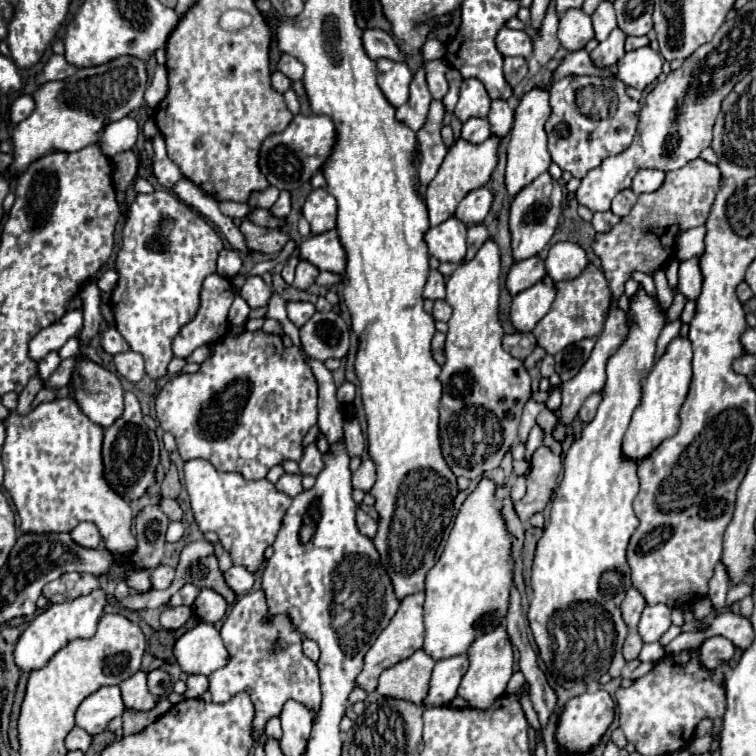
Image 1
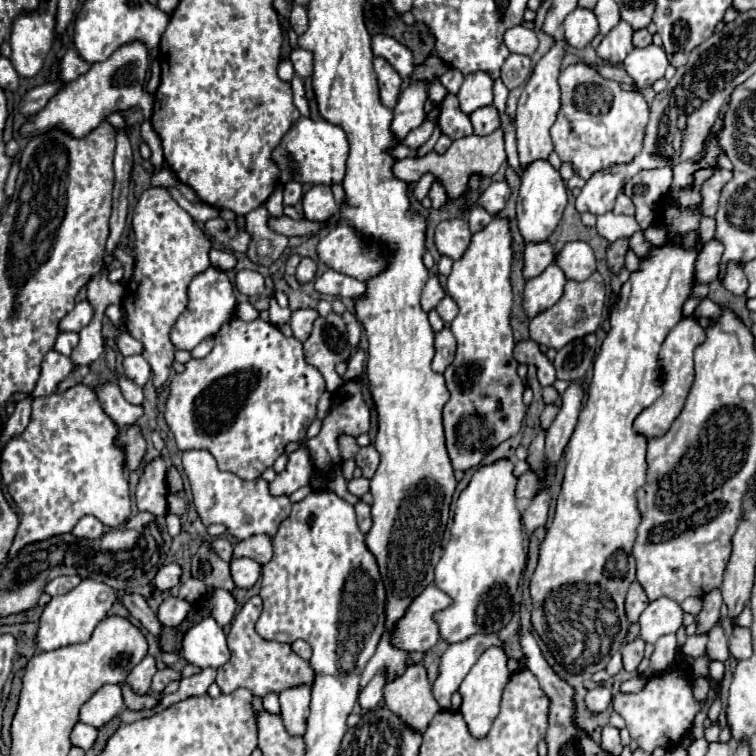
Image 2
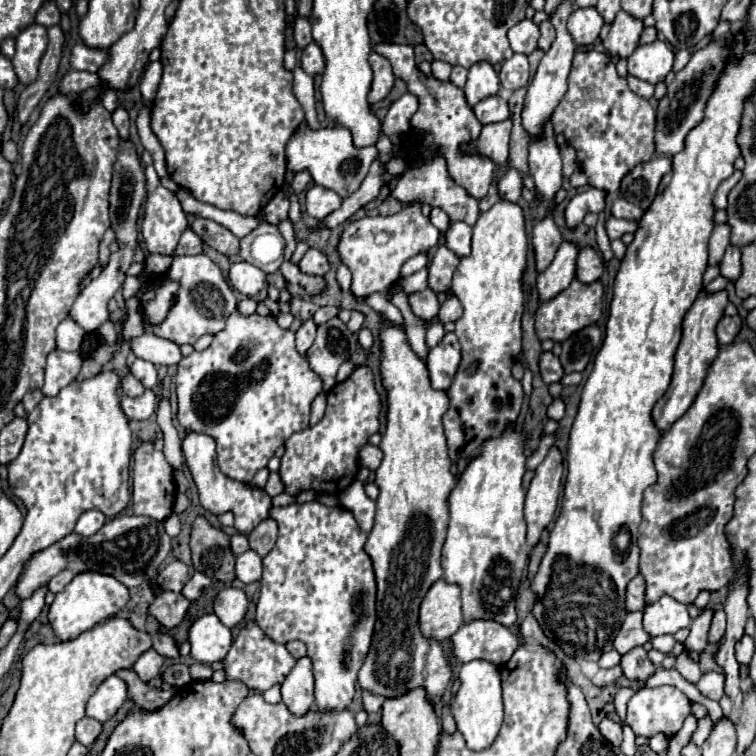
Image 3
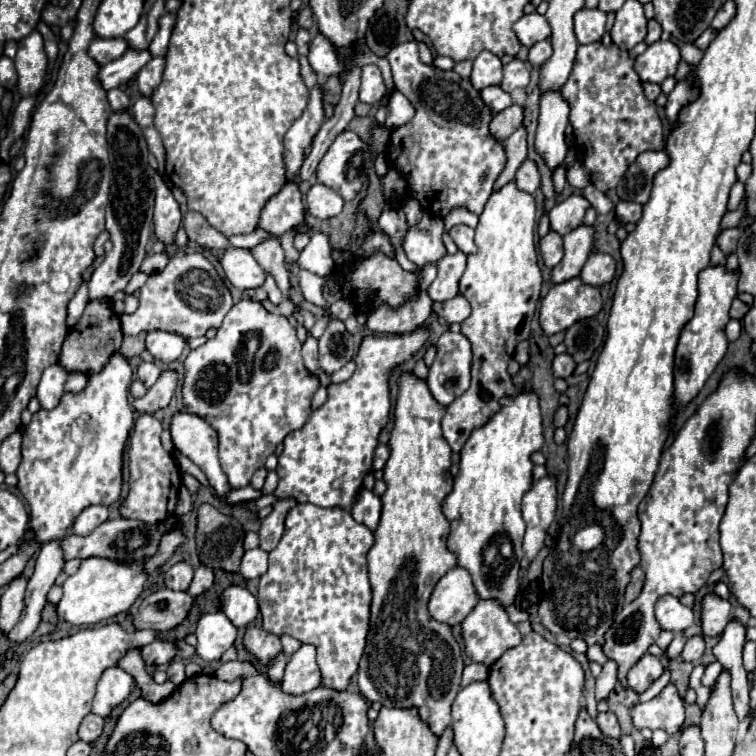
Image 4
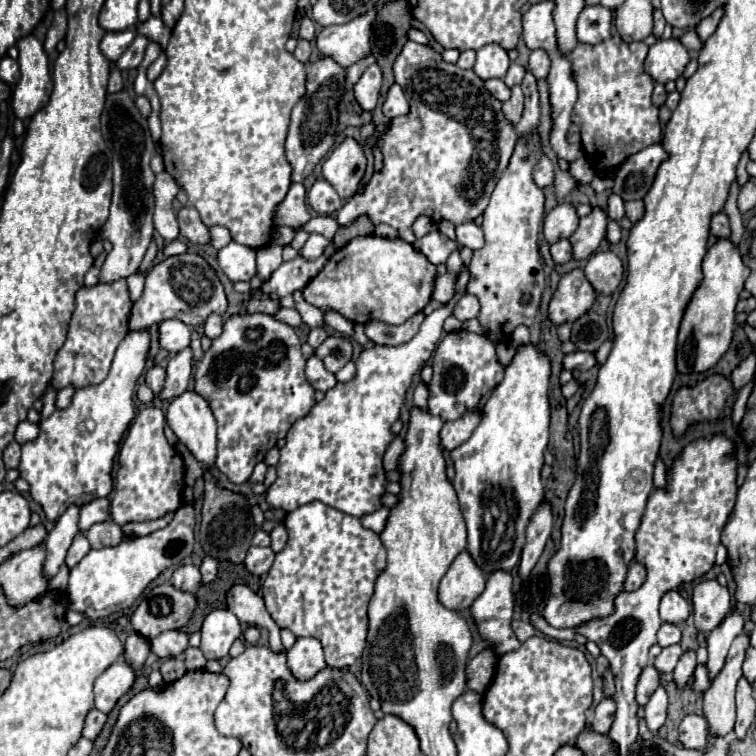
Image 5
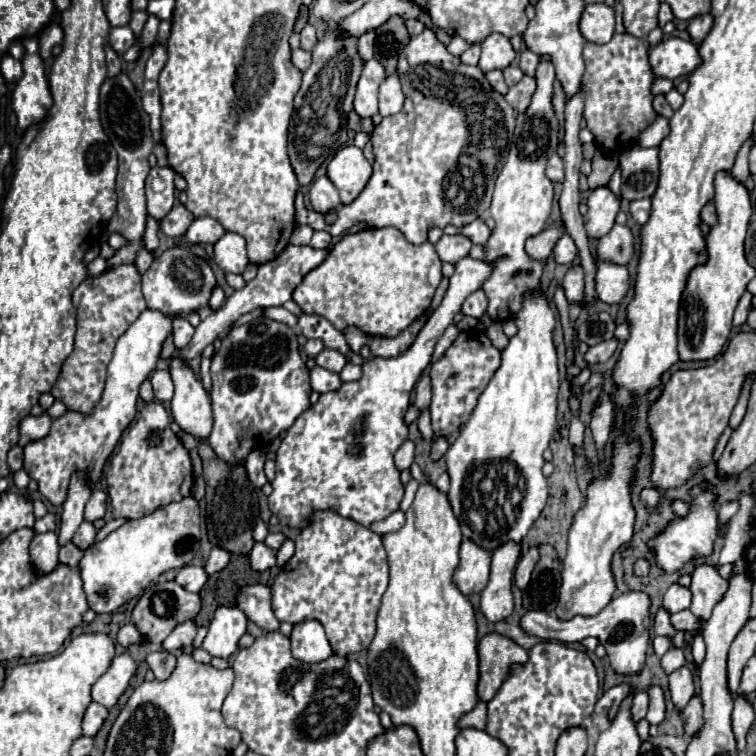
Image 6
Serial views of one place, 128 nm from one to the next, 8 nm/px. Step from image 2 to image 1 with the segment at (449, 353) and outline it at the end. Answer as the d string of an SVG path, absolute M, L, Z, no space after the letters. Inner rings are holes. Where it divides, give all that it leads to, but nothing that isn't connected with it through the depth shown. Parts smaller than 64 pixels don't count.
M436 332L432 338L432 356L438 364L444 364L444 340L446 336L442 332Z

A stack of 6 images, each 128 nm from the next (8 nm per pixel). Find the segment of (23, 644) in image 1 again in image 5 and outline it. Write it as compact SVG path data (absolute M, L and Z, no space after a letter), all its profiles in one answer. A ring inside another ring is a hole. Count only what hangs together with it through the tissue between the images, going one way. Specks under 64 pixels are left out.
M180 506L174 514L174 520L158 532L150 536L124 540L114 548L90 550L82 562L70 570L66 596L68 596L68 610L80 612L90 620L106 618L118 610L130 608L134 600L144 592L144 588L158 578L170 566L178 566L184 558L192 554L194 544L194 508Z

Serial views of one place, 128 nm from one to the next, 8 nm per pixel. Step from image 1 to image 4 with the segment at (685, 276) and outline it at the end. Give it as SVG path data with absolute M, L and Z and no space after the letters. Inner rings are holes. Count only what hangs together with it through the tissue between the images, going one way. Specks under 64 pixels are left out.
M740 204L740 208L734 210L734 212L726 212L724 218L722 218L720 228L722 228L722 230L726 230L726 228L736 228L738 222L740 222L740 216L742 216L742 214L744 214L744 204Z

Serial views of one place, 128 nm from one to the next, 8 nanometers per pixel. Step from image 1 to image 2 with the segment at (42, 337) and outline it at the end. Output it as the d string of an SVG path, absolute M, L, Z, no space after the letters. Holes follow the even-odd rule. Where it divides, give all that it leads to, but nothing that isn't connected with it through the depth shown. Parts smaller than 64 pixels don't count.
M88 300L78 302L78 304L74 306L74 310L68 312L68 314L64 316L64 320L60 320L58 332L80 332L84 326L90 324L92 314L94 314L94 310L92 310L92 306L88 304Z

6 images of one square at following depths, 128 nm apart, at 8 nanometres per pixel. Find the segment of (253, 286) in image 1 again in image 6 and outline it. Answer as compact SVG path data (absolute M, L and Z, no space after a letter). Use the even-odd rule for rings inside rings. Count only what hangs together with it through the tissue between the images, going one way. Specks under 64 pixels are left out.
M226 232L216 244L214 244L214 260L224 272L242 274L246 270L248 254L246 254L246 240L240 234Z

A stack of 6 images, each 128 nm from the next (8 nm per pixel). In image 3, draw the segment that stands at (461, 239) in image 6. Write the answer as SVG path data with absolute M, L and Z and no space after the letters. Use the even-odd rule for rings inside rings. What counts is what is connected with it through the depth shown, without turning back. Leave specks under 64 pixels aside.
M414 200L394 216L362 218L350 222L348 228L344 228L338 242L338 256L340 262L346 264L352 272L351 292L360 302L372 292L388 290L400 276L400 266L408 258L420 252L428 252L438 244L440 232L426 216L422 216L420 204L420 200Z

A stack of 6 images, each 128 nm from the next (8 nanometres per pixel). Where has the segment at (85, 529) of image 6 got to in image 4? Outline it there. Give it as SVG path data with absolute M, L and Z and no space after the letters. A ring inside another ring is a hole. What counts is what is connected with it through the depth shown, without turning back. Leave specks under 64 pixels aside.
M76 558L76 560L68 560L68 562L64 564L64 568L62 568L62 572L58 574L56 584L62 584L68 576L72 576L72 574L78 570L78 566L80 566L80 560L78 560L78 558Z

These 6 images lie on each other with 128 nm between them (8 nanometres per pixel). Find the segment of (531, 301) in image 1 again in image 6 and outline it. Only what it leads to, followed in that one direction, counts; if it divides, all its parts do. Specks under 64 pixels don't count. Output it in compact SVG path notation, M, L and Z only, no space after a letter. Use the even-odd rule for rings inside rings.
M608 188L592 190L588 198L588 214L584 216L584 228L588 238L600 238L610 232L614 226L614 218L620 210L618 198Z

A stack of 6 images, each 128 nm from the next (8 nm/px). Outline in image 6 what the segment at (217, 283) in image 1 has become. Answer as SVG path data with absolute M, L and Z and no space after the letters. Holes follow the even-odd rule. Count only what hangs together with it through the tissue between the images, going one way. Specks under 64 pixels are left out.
M174 246L154 258L152 266L142 276L142 292L146 306L150 310L160 310L166 316L172 314L190 314L208 306L212 290L216 288L216 276L208 262L196 256L190 248Z

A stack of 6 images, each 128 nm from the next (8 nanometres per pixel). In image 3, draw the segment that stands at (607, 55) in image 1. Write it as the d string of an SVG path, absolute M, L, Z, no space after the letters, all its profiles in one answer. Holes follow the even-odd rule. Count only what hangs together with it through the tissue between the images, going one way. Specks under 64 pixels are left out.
M618 12L606 38L606 54L612 58L628 58L636 50L642 30L644 24L640 20L632 18L626 12Z

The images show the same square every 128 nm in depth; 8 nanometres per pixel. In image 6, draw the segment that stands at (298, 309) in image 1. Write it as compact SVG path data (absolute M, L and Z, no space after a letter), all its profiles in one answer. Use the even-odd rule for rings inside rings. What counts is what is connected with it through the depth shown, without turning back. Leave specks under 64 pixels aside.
M314 366L310 370L310 384L312 384L312 390L324 394L324 392L334 392L336 388L340 388L342 380L340 380L338 374L328 372L328 370L320 368L320 366Z

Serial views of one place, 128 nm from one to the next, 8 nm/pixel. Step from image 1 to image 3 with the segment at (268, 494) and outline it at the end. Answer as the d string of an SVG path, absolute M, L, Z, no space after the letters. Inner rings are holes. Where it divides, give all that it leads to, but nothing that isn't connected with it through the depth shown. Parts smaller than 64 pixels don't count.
M204 434L184 436L182 452L188 464L188 470L192 474L192 480L198 488L198 498L204 510L212 512L214 516L220 516L224 512L234 512L234 528L240 534L250 534L262 520L270 518L272 498L262 488L254 488L250 484L242 484L224 476L216 464L216 444L210 436L204 436Z

